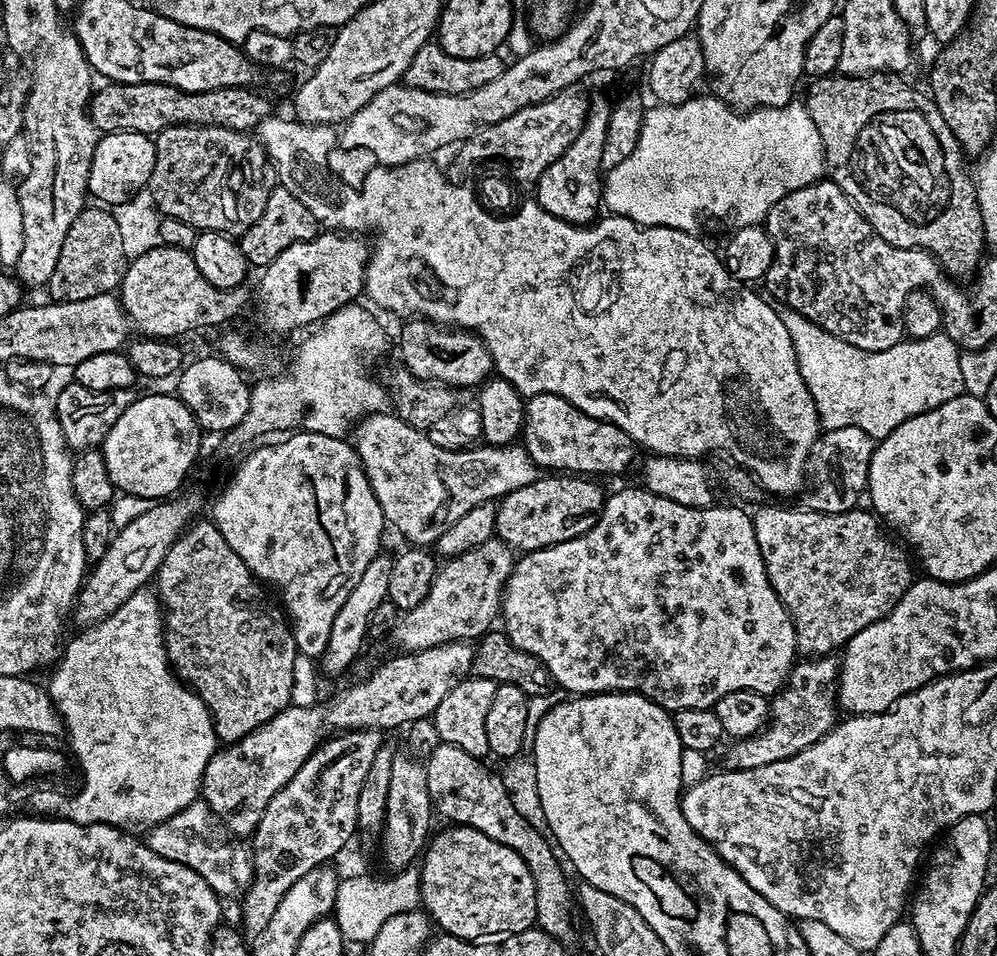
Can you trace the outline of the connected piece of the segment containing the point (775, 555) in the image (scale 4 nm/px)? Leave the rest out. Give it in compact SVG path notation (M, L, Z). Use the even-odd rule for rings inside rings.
M797 506L797 508L760 508L752 516L754 538L758 542L758 550L762 554L762 562L766 566L766 574L770 578L770 586L774 586L778 598L784 603L784 608L790 614L792 625L796 631L796 647L805 657L826 656L843 649L848 640L854 638L854 634L858 634L858 630L878 622L883 616L890 614L890 610L894 610L894 606L904 597L906 590L912 585L914 579L914 573L912 573L913 561L910 559L909 553L903 547L900 549L883 532L885 529L882 527L881 521L871 511L868 511L869 513L860 511L853 510L842 514L826 514L825 512L810 512L803 507Z

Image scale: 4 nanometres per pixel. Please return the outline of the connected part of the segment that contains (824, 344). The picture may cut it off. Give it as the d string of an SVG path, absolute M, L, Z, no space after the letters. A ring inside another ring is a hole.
M783 309L781 316L786 330L790 333L791 342L794 343L795 354L799 360L799 373L814 398L821 427L825 431L841 429L842 426L856 426L860 430L866 430L873 439L881 440L902 422L920 413L930 412L942 402L948 402L965 393L959 358L961 349L945 332L922 339L906 338L890 346L888 350L868 351L843 342L797 311Z

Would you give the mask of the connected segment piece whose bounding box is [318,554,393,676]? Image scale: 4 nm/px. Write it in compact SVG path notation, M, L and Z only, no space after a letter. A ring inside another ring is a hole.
M377 554L372 557L370 566L362 570L362 578L354 582L346 594L346 602L338 606L338 615L332 619L329 641L324 644L324 654L319 657L318 664L328 676L340 676L355 660L356 655L364 648L364 640L369 639L368 627L370 626L370 614L374 614L378 602L388 599L390 590L390 566L393 557L391 555Z

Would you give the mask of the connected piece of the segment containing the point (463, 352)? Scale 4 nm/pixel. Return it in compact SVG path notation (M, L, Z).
M408 318L400 328L400 360L420 380L476 390L493 375L490 350L475 332L445 326L427 318Z

